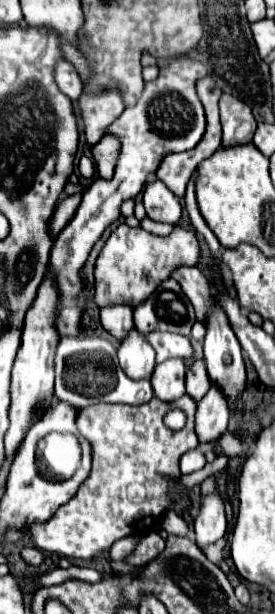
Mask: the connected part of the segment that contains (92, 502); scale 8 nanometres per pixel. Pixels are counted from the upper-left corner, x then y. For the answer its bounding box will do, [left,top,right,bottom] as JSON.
[31,395,199,559]

